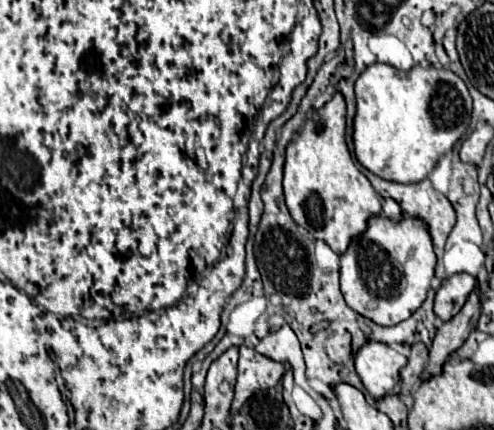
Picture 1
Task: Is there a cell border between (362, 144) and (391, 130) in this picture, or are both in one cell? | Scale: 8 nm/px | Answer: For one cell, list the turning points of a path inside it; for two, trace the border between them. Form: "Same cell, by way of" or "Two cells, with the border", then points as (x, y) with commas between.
Same cell, by way of (376, 131)

